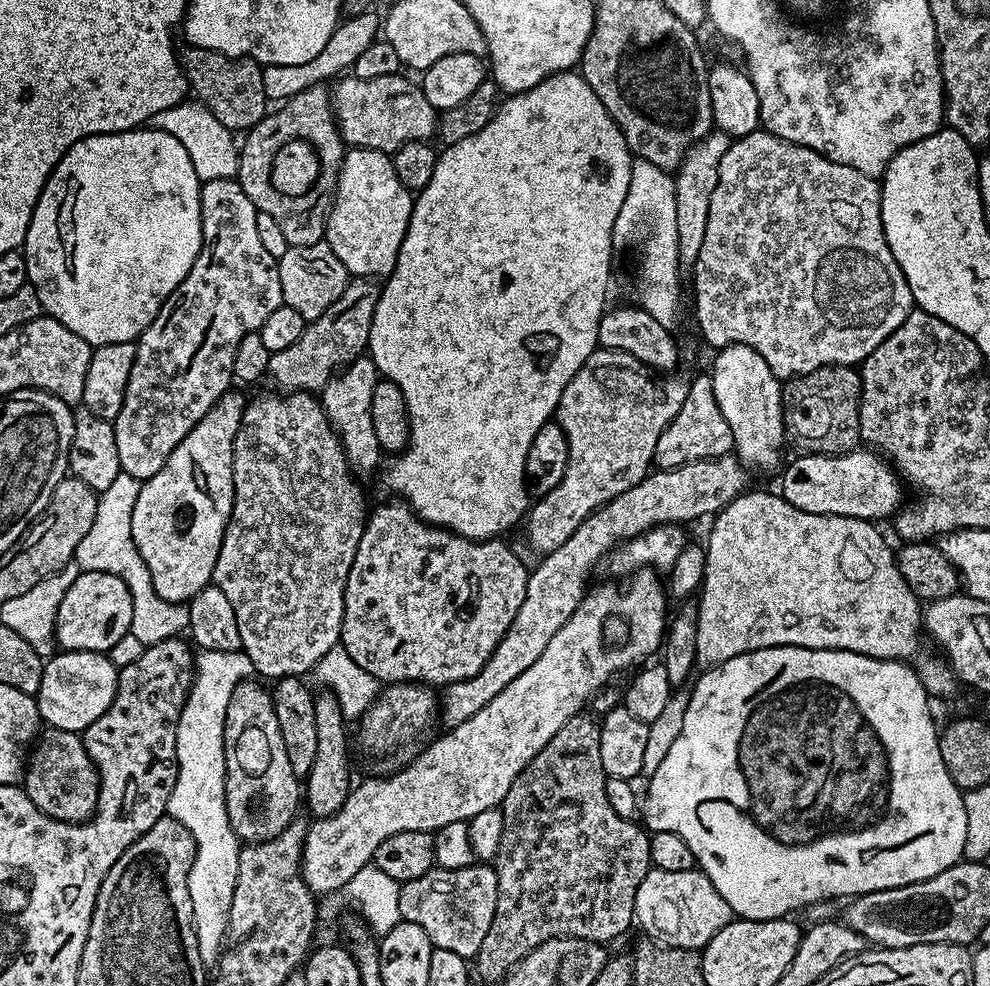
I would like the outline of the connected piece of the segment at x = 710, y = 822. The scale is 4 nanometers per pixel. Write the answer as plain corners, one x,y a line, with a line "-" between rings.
782,646
781,648
763,648
754,650
746,654
738,654
726,662
717,664
716,667
710,668
699,673
701,676
695,677
690,691
692,697
686,706
686,718
682,721
682,730
678,733
678,738
670,746
666,758
662,758
662,763
658,765
658,770
647,781
648,797
645,795
642,800
642,820
645,825
653,824
651,827
659,832
673,832
690,846
690,854
694,854
699,871
714,882
714,890
726,898
730,910
741,920
779,920
787,917
789,914
799,913
806,906
810,906
819,900
831,900
833,898
851,898
861,896
867,892
877,892
887,888
897,888
906,886
914,882
922,882
926,878
934,878
942,870
950,866
961,863
964,855
964,846
966,844
966,806
964,805
964,792
950,778
946,770
946,762
942,762
942,750
940,749
940,738
938,735
938,724
932,721
932,712
928,709
930,697
927,690
922,686
919,675
915,667
899,660
879,660
863,656
857,652
847,652
837,648
795,648
794,646

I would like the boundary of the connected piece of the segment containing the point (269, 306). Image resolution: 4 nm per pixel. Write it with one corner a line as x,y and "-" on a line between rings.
239,179
205,180
201,183
200,220
202,222
202,238
204,241
200,244
200,253
194,262
194,266
190,266
186,278
182,278
180,285
166,298
162,310
158,310
154,322
150,322
150,326
140,335
140,339
135,341
136,357
134,358
134,366
130,366
130,382
126,382
126,398
122,402
122,410
118,410
112,425
114,443
118,445
120,471
130,474
130,478
143,482
154,474
158,474
158,470
162,470
162,466
166,462
166,458
170,458
174,446
178,446
178,442
182,442
182,438
186,434
190,434
190,430
194,430
194,426
198,421
218,403
225,392
233,387
234,377
232,371
234,370
234,354
238,350
238,342
242,342
242,338
246,334
259,332
262,322
266,322
266,318
270,318
270,314
274,310
278,310
281,304
284,303
282,282
280,281
280,266
277,257
271,256
262,247
262,241
258,239
256,214
254,202
250,202
250,198
242,190

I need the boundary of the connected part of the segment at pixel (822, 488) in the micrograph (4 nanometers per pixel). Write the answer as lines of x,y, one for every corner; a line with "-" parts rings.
853,450
840,456
797,455
796,461
783,469
779,495
790,506
823,516
853,516
859,520
880,522
883,516
891,517
901,507
898,479
891,464
875,451

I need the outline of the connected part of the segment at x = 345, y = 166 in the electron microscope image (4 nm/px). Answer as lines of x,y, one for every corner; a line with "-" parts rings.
349,147
338,174
324,240
353,277
386,278
394,270
398,250
406,238
413,203
413,193
394,174
389,153

